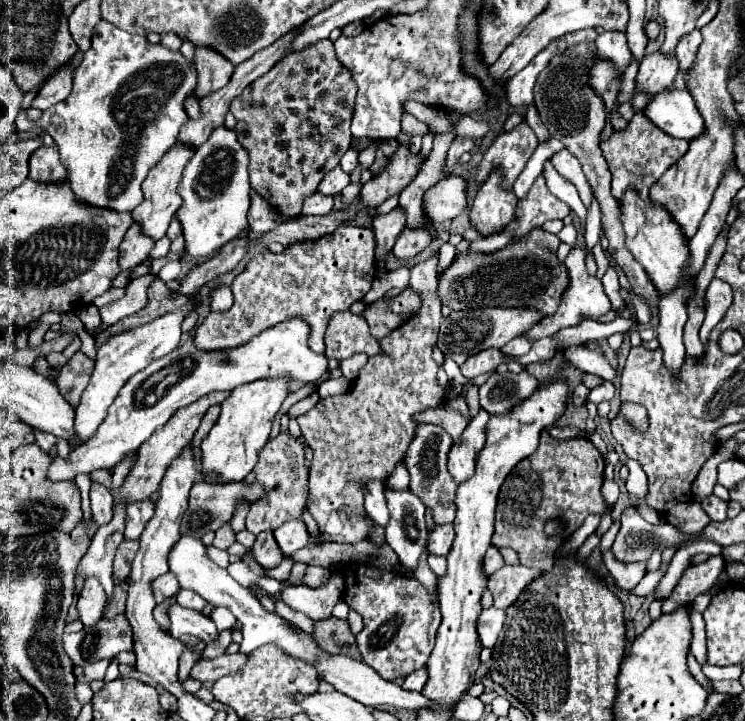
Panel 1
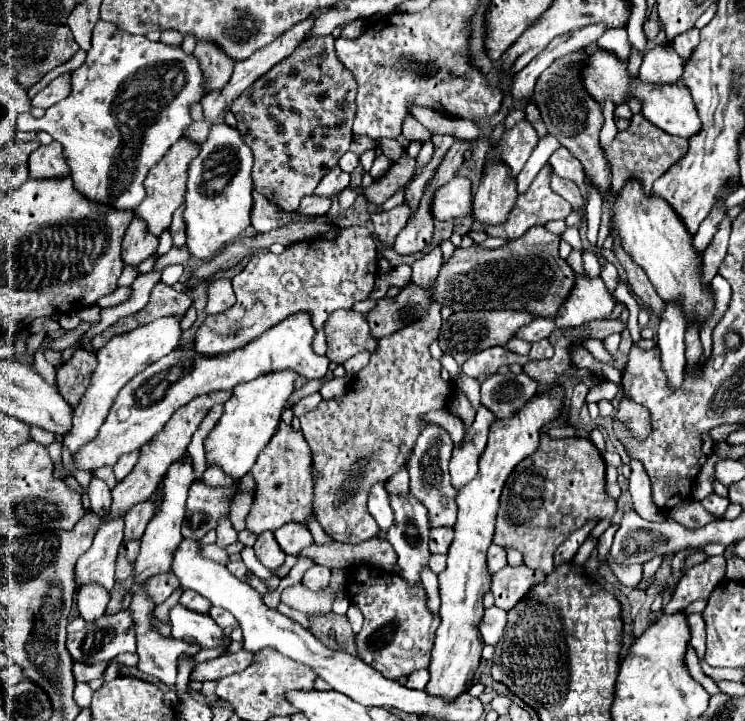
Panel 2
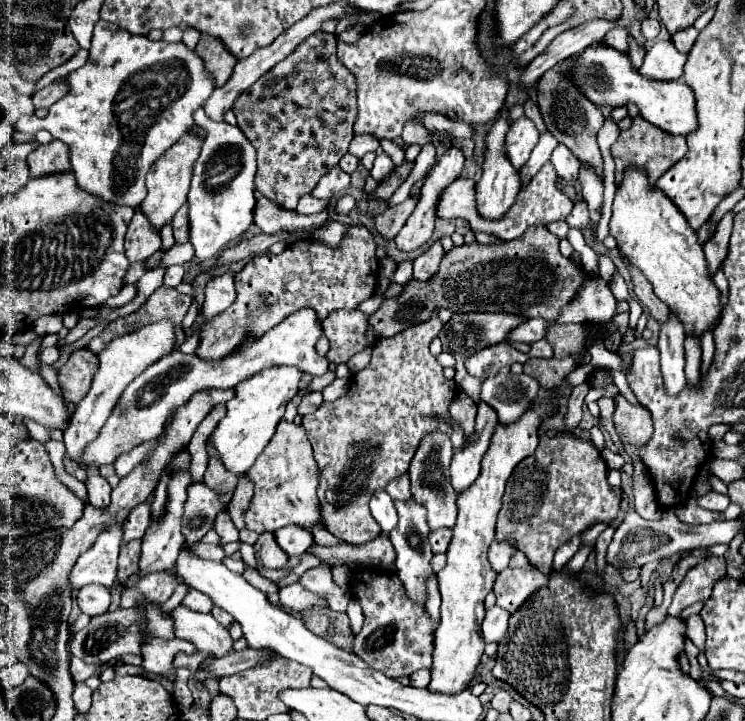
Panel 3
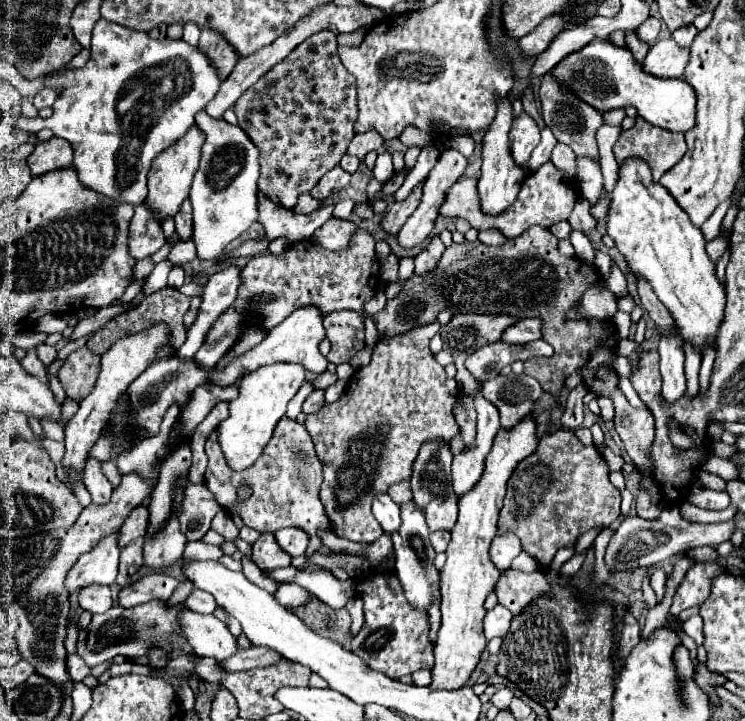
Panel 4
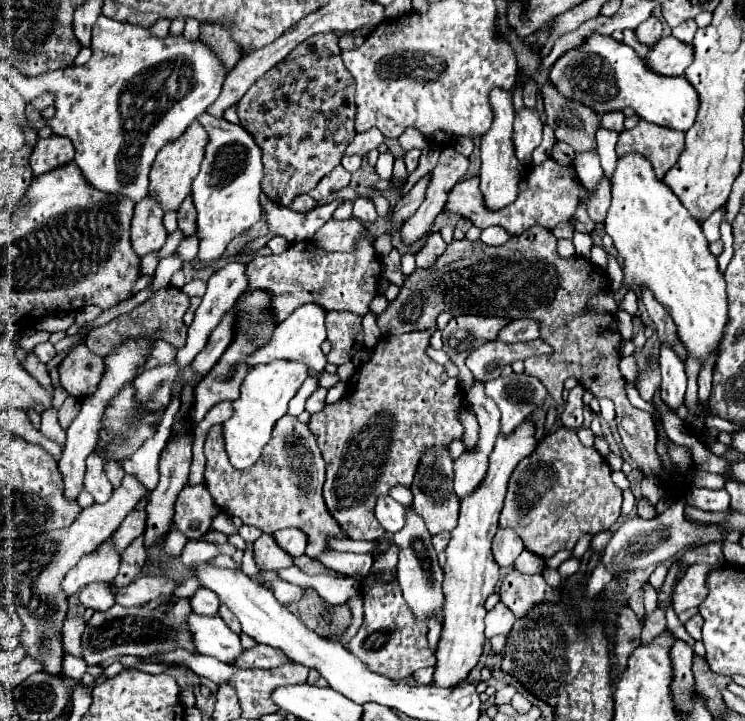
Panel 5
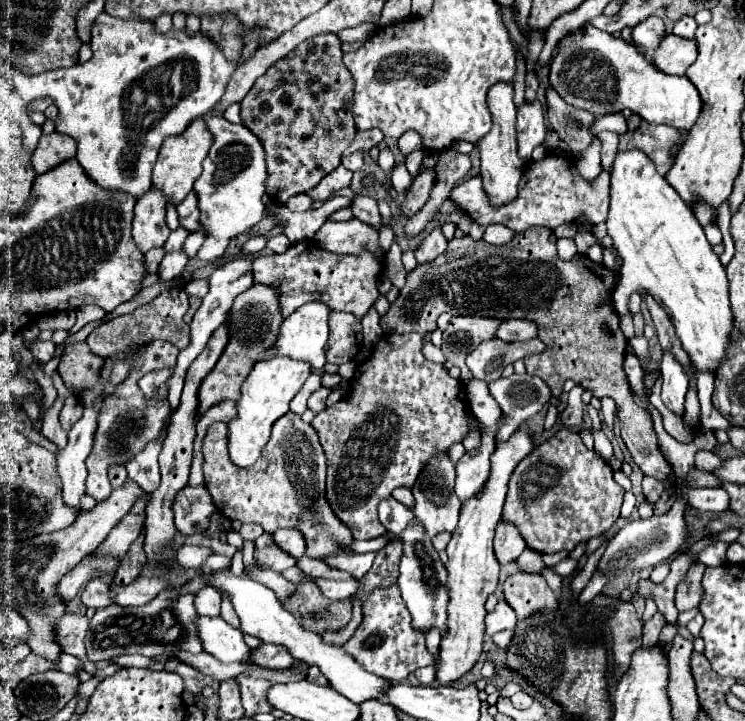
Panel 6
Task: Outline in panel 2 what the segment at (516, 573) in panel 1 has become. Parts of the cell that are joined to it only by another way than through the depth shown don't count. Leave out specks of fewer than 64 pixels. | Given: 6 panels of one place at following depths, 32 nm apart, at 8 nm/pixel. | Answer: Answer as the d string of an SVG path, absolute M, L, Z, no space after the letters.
M506 566L492 578L490 592L496 598L496 606L502 610L512 610L536 584L542 584L546 574L540 570L532 570L528 566Z

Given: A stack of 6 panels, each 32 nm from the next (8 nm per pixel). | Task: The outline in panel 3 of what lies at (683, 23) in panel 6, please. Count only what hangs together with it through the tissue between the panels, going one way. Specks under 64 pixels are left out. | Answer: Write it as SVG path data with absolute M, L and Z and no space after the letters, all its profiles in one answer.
M690 26L690 28L684 28L684 30L676 32L676 34L672 34L672 40L674 40L676 48L680 48L682 52L688 52L692 48L696 36L698 36L698 30L694 26Z

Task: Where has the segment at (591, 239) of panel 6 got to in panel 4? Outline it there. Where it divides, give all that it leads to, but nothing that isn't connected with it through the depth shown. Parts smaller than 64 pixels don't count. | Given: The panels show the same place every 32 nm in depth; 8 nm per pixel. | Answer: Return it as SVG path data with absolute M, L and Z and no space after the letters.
M572 230L572 236L570 236L570 242L574 244L574 250L576 250L576 256L580 260L588 260L590 264L594 264L594 248L592 248L592 242L590 238L584 234L584 232L578 232L578 230Z

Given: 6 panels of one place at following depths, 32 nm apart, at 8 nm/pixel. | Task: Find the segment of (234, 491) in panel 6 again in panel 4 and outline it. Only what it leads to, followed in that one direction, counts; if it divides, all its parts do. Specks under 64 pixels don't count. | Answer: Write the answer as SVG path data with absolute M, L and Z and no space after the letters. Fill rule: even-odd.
M280 418L276 424L276 430L272 434L272 440L260 454L254 466L242 472L234 472L220 448L218 432L214 430L206 440L206 456L208 456L208 468L204 474L204 482L208 490L214 494L216 502L228 512L238 514L242 522L258 532L276 532L280 528L302 528L310 536L310 546L306 550L308 556L316 554L324 544L318 536L320 530L334 532L334 526L324 510L324 504L320 500L320 486L322 486L322 472L324 464L320 462L312 436L308 434L306 426L296 422L294 418ZM246 486L252 490L252 494L246 500L240 500L238 490Z

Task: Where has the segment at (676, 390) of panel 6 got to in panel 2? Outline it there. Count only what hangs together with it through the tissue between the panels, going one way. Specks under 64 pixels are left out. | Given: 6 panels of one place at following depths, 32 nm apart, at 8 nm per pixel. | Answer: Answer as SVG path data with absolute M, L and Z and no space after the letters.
M666 304L664 318L658 328L658 348L662 352L662 370L672 390L678 390L684 382L684 332L686 318L682 310L676 304Z

